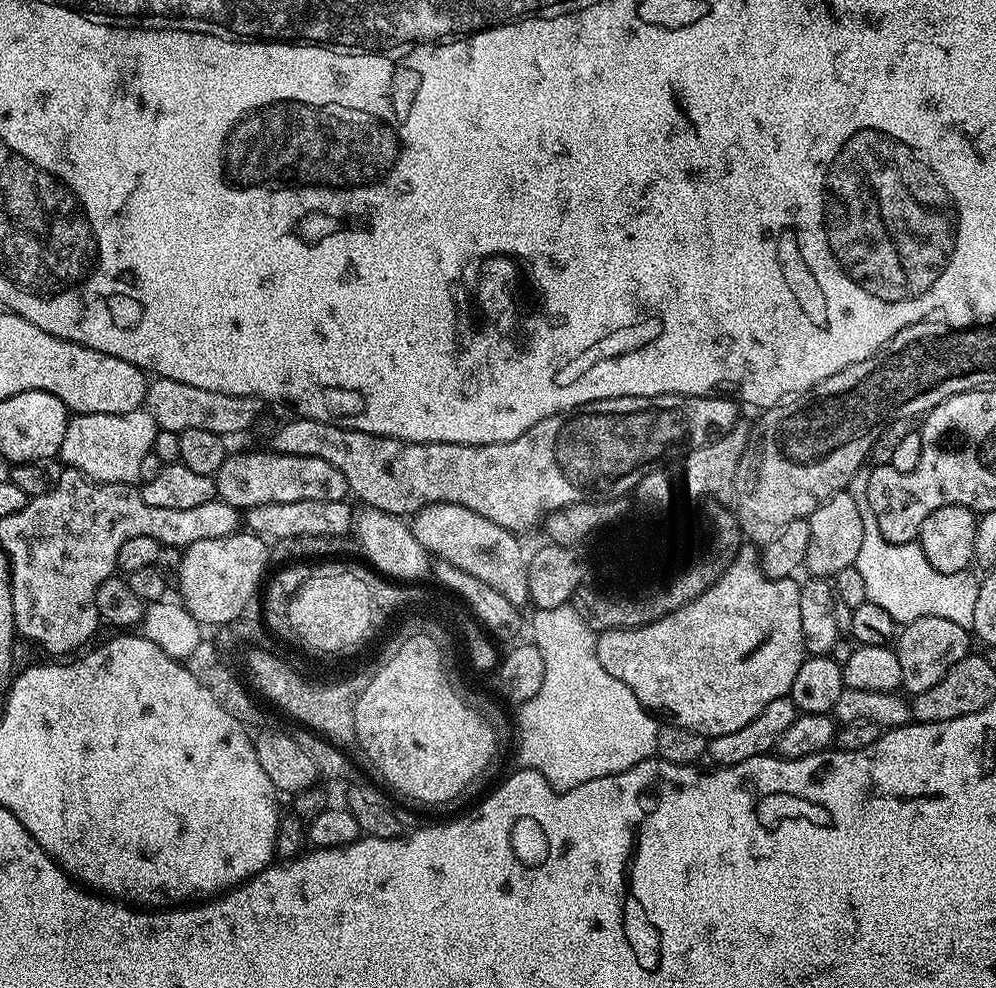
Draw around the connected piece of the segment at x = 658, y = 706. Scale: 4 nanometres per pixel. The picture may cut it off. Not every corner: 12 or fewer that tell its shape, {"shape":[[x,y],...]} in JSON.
{"shape":[[732,562],[596,638],[642,708],[706,738],[791,693],[801,585]]}

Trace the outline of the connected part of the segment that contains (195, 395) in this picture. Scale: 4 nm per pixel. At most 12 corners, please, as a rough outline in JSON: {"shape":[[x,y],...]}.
{"shape":[[153,379],[146,411],[166,432],[231,438],[260,416],[254,396]]}

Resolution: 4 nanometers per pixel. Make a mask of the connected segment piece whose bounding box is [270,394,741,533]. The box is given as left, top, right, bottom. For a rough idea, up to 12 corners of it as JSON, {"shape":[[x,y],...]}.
{"shape":[[623,396],[509,444],[295,418],[270,448],[361,505],[457,504],[519,533],[723,438],[737,401]]}

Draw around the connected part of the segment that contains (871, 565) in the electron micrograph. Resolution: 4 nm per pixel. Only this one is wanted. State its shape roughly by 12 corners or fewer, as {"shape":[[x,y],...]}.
{"shape":[[865,539],[855,568],[867,599],[900,626],[954,616],[980,592],[919,543]]}

